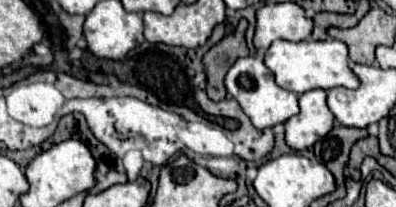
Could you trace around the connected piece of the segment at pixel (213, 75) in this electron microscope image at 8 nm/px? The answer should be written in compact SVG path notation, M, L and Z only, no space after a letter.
M242 19L238 23L236 31L226 35L220 43L216 43L202 59L202 63L206 67L206 75L208 75L206 91L212 101L222 101L226 97L226 87L224 87L226 71L234 65L234 61L238 57L248 55L248 47L246 47L246 39L244 39L246 27L248 27L248 23L246 23L246 19Z

